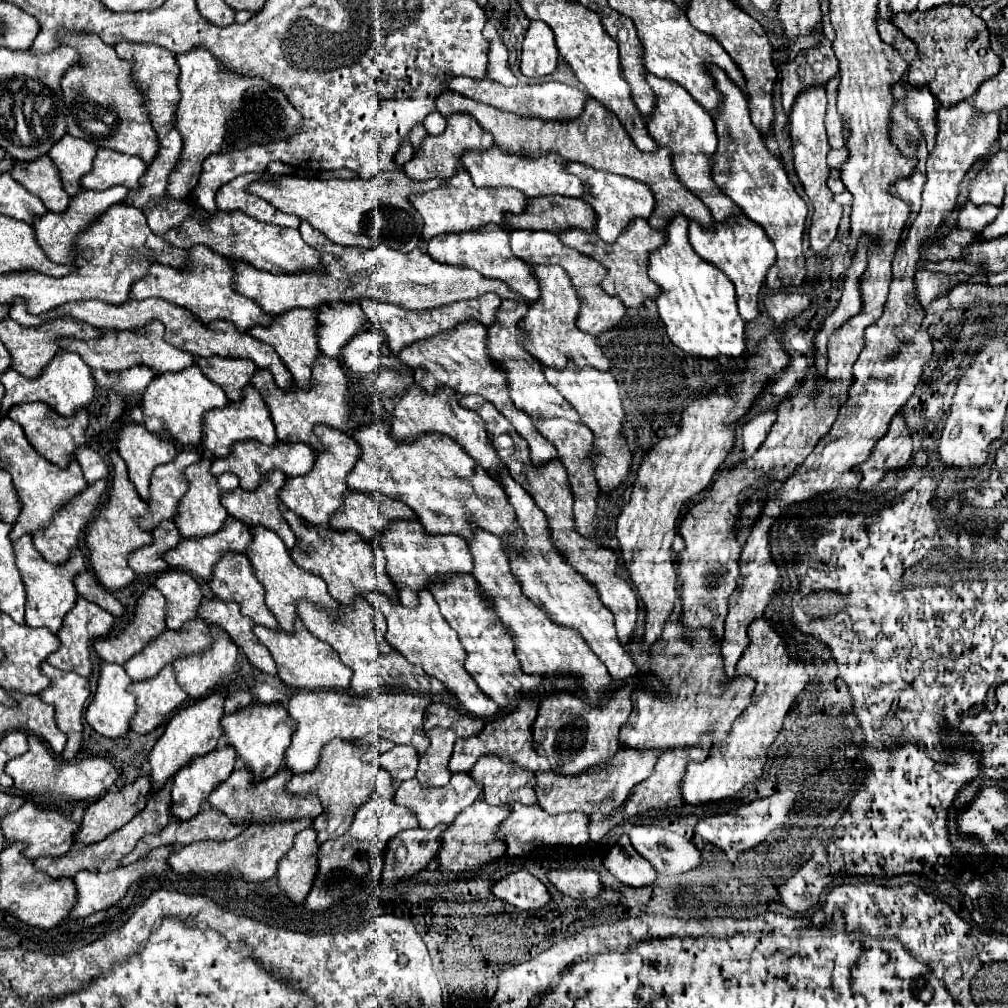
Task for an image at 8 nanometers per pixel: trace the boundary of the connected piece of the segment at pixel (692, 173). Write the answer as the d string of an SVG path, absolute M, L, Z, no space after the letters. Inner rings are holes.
M648 73L648 83L658 99L652 117L646 119L648 133L660 147L666 145L672 151L674 169L676 169L680 181L696 197L700 197L704 201L704 205L710 209L714 221L722 223L722 221L728 221L728 217L744 215L742 209L738 205L734 205L734 201L728 195L724 195L712 179L714 153L718 149L718 135L716 135L716 127L714 127L712 117L698 103L692 101L692 97L686 93L686 89L674 85L672 81L662 81L662 79Z

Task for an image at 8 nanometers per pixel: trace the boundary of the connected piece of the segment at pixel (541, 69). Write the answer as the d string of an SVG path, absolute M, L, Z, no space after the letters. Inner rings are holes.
M532 21L524 43L520 71L526 77L544 77L554 73L558 65L558 49L554 43L554 33L544 21Z

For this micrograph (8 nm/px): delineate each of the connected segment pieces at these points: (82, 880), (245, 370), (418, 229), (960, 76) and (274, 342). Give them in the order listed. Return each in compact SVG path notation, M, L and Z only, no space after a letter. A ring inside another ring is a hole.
M158 847L158 849L152 849L146 857L138 859L136 863L130 863L126 867L118 867L114 871L108 871L108 873L90 873L90 871L80 871L76 877L74 877L74 883L76 883L76 903L74 907L70 909L68 913L68 919L80 919L80 917L88 917L96 911L102 911L102 909L108 909L112 907L116 901L120 901L128 887L146 877L146 875L152 875L152 873L158 873L158 871L166 871L168 869L168 855L174 851L174 847Z
M196 357L196 365L202 373L220 385L230 401L244 399L244 387L256 375L258 367L248 359L224 359L224 357Z
M396 169L396 171L382 171L372 179L348 179L348 181L340 181L340 179L322 181L322 179L302 179L302 177L282 175L276 181L256 181L256 183L252 183L250 193L260 195L262 199L266 199L270 205L274 205L276 209L280 209L284 213L292 213L292 215L298 215L300 219L306 219L314 229L322 231L330 241L334 241L338 245L374 247L376 243L386 243L386 245L390 245L390 247L394 247L402 253L410 253L418 247L418 241L422 239L424 221L408 199L414 193L434 191L434 189L444 187L444 185L446 185L444 179L438 179L438 181L410 181L410 177L406 177L402 169Z
M950 3L926 13L898 13L892 23L918 47L918 57L908 67L908 83L914 87L928 85L942 107L970 99L986 79L1002 69L998 55L990 49L986 23L966 5Z
M296 309L294 313L288 313L286 317L274 317L278 321L278 325L274 325L274 329L250 329L248 333L258 339L268 343L270 347L274 347L274 351L278 353L278 357L284 361L284 365L288 367L288 371L292 373L296 385L300 389L310 389L312 387L312 367L316 363L316 359L320 357L320 349L318 349L318 317L312 309Z

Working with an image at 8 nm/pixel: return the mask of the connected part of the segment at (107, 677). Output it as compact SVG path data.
M102 663L96 695L94 695L94 699L92 699L92 703L90 703L88 711L86 711L86 721L102 737L118 739L118 737L122 737L130 729L130 721L132 721L132 717L136 713L136 699L128 691L130 683L132 683L132 679L124 673L124 667L110 665L110 663Z

